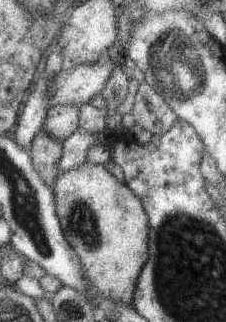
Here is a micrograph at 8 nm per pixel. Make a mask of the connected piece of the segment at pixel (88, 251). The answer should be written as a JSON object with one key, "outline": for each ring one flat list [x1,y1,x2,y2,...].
{"outline":[[87,161,78,168,59,174,53,189,60,226,82,262,82,272,88,282,88,296,92,296,89,300,94,303,100,296,110,296,114,302,122,300,124,304,133,306,138,276,148,260,149,218,140,199,126,183,119,182,104,164,90,164]]}

